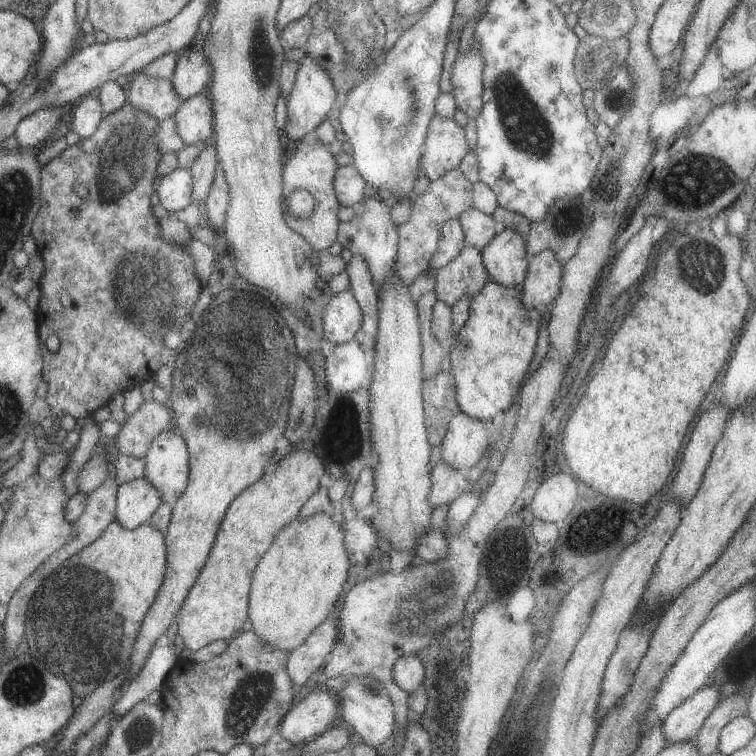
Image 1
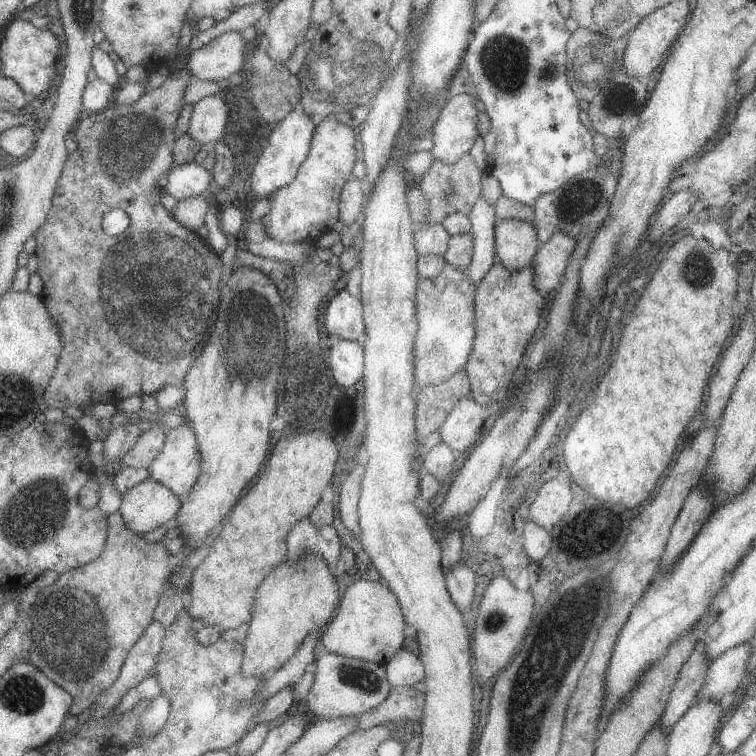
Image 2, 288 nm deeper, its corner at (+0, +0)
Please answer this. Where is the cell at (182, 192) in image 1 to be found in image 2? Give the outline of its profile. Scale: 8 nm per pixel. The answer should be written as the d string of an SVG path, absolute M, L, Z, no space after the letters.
M189 162L183 166L173 164L173 168L167 170L165 180L167 180L167 184L165 184L165 188L161 188L161 192L169 194L177 200L203 196L205 192L213 190L211 174L195 162Z

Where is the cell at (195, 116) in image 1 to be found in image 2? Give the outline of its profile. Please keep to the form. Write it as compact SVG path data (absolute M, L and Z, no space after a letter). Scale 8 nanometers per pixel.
M205 96L193 104L187 136L199 142L199 146L223 142L227 122L229 122L229 108L223 96Z

